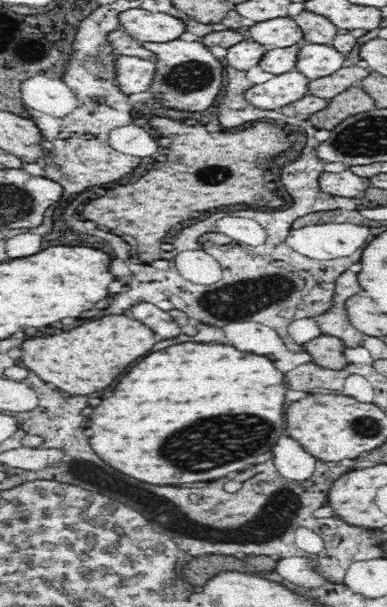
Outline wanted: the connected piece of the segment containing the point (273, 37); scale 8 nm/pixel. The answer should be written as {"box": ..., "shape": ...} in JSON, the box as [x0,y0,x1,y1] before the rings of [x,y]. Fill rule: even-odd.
{"box":[247,16,303,48],"shape":[[[289,16],[249,23],[247,34],[268,48],[284,48],[303,43],[302,29]]]}

